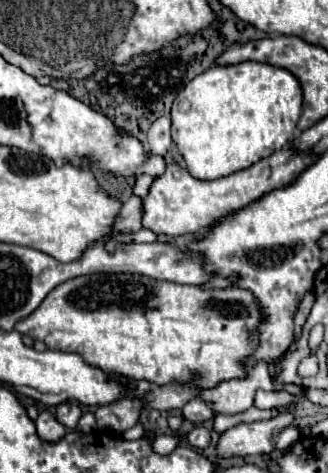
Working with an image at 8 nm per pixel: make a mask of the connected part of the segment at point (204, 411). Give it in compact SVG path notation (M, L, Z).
M196 397L196 399L188 401L188 405L184 405L182 415L184 415L186 421L190 421L190 423L194 423L194 425L202 425L204 421L212 419L214 413L212 413L212 409L208 409L208 405L204 405L204 401L200 401L200 399Z

